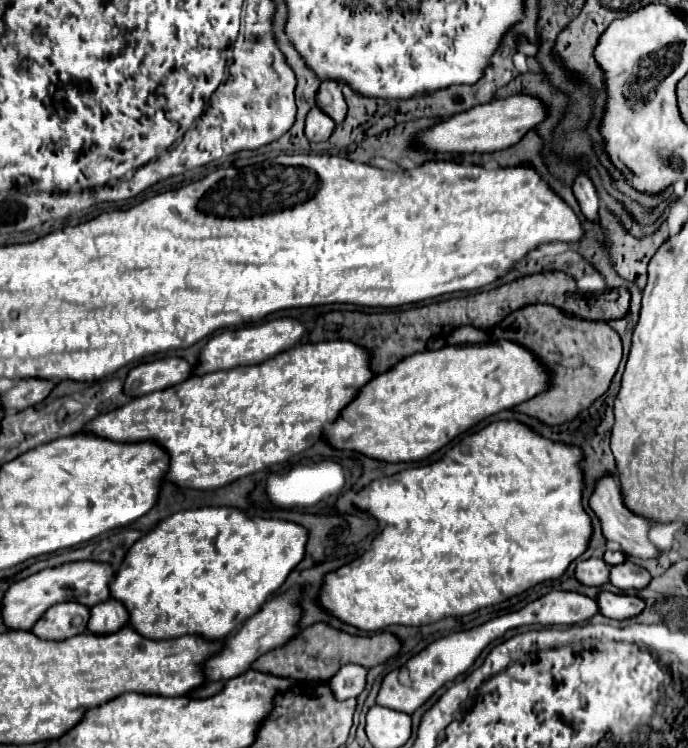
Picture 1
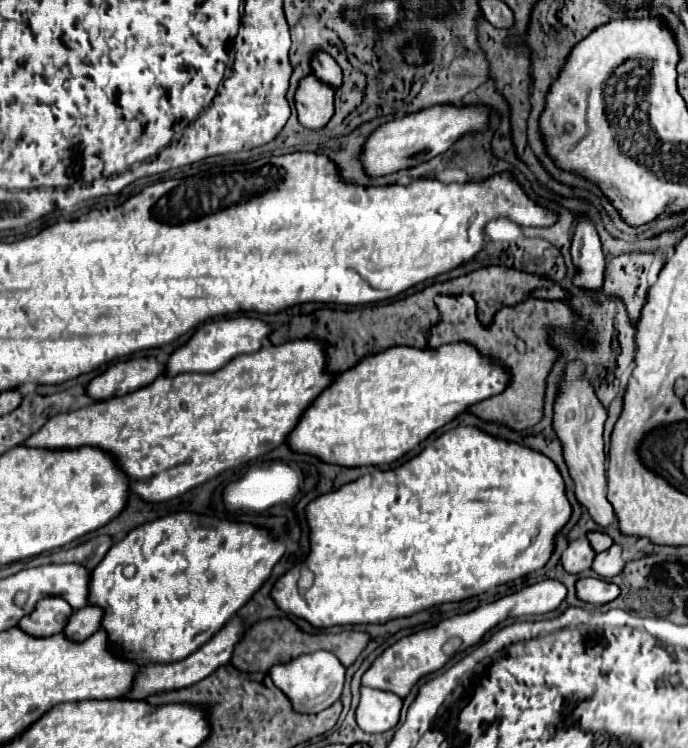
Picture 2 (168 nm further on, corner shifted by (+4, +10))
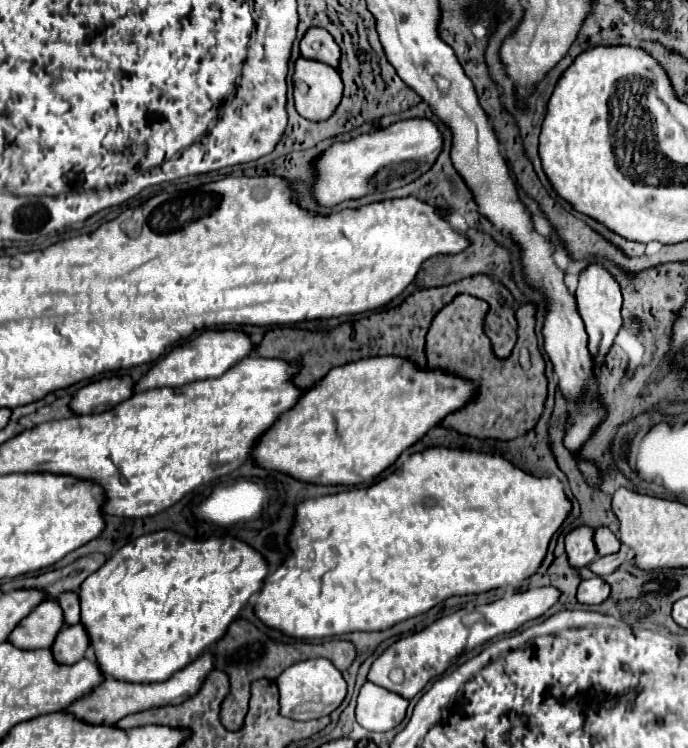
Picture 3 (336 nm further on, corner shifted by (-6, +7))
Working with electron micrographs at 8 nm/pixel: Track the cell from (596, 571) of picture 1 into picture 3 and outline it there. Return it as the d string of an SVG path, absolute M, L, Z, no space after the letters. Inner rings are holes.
M578 527L566 535L566 553L574 569L588 567L598 557L592 537L594 531L590 527Z

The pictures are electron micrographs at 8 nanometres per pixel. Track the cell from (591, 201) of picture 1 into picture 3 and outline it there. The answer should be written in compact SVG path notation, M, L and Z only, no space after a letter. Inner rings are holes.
M592 263L580 273L580 281L578 281L578 289L576 289L576 303L578 303L578 313L586 325L586 333L590 339L588 349L590 349L592 357L602 359L602 355L606 355L610 351L614 337L618 335L618 331L622 327L620 285L602 263Z

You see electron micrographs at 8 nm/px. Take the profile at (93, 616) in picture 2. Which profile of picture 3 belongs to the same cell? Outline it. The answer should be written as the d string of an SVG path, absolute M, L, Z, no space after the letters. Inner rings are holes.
M78 623L78 625L68 625L58 633L52 651L56 653L58 661L68 661L70 665L72 661L80 661L80 657L88 653L88 647L90 647L88 631L82 623Z

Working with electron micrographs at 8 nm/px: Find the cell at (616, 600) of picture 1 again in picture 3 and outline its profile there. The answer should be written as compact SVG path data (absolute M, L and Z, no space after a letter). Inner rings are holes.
M600 577L582 581L578 587L578 601L584 605L600 605L608 597L610 597L610 585Z

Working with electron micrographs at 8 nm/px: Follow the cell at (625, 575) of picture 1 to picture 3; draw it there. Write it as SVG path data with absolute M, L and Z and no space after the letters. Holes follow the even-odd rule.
M622 549L622 551L618 551L618 553L614 553L614 555L606 555L606 557L598 557L592 565L590 565L590 571L594 571L596 575L600 575L600 577L604 577L604 575L610 575L610 573L614 573L618 567L620 567L620 563L626 559L626 549Z

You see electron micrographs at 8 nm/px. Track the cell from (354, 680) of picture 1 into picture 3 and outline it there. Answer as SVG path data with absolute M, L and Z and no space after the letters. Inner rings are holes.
M308 659L308 661L294 663L276 679L276 683L280 689L282 715L298 721L330 715L334 709L340 707L340 703L346 697L346 681L342 673L334 667L334 663L328 659Z

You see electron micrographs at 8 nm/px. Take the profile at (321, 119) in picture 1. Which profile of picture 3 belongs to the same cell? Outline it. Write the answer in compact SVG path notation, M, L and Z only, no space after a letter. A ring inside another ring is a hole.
M300 57L294 71L296 111L308 121L326 121L342 101L340 73L320 61Z

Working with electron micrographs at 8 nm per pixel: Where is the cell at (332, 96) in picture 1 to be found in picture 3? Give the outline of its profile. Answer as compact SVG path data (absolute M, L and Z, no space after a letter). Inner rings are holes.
M308 29L300 41L300 51L304 59L314 59L332 65L334 69L340 65L340 47L324 29Z

